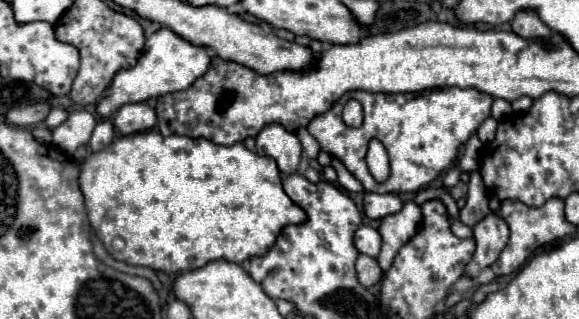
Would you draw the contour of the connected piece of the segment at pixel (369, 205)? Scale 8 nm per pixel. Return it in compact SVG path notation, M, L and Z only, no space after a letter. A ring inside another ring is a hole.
M364 194L363 213L367 218L384 218L388 214L400 212L400 208L402 200L396 194Z

